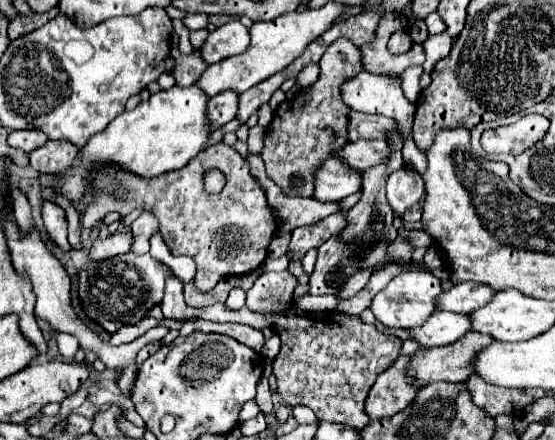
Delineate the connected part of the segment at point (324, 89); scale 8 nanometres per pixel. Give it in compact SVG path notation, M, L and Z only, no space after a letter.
M338 38L328 46L320 60L320 76L318 80L302 88L292 100L284 100L266 128L266 142L262 150L262 160L266 164L266 174L272 178L286 196L314 196L316 172L328 158L334 158L340 148L344 148L348 140L348 112L350 108L342 100L340 86L364 72L362 52L348 38Z

